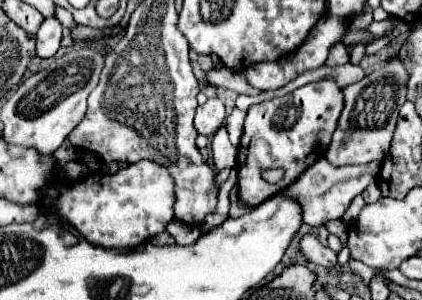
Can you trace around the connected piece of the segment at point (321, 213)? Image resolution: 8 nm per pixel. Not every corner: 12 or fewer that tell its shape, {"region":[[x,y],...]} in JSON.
{"region":[[325,158],[279,196],[321,226],[379,178],[381,162],[335,168]]}

